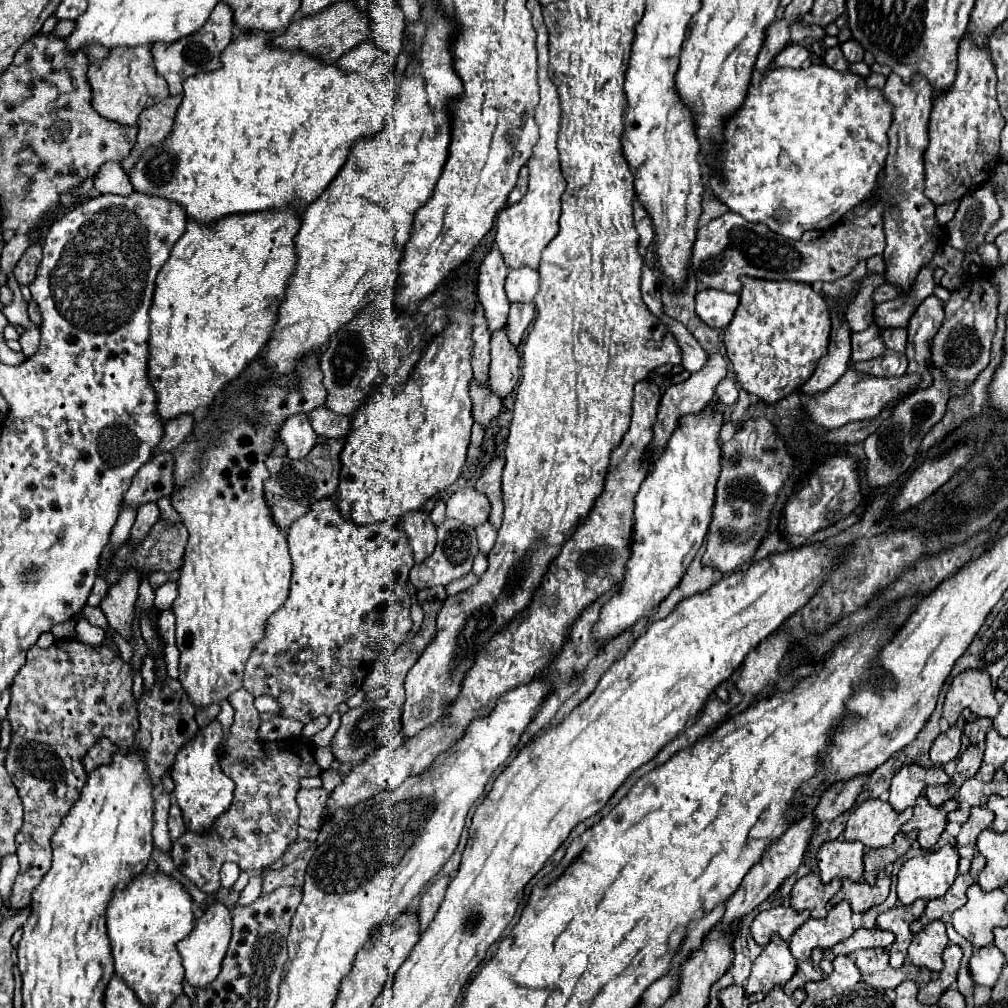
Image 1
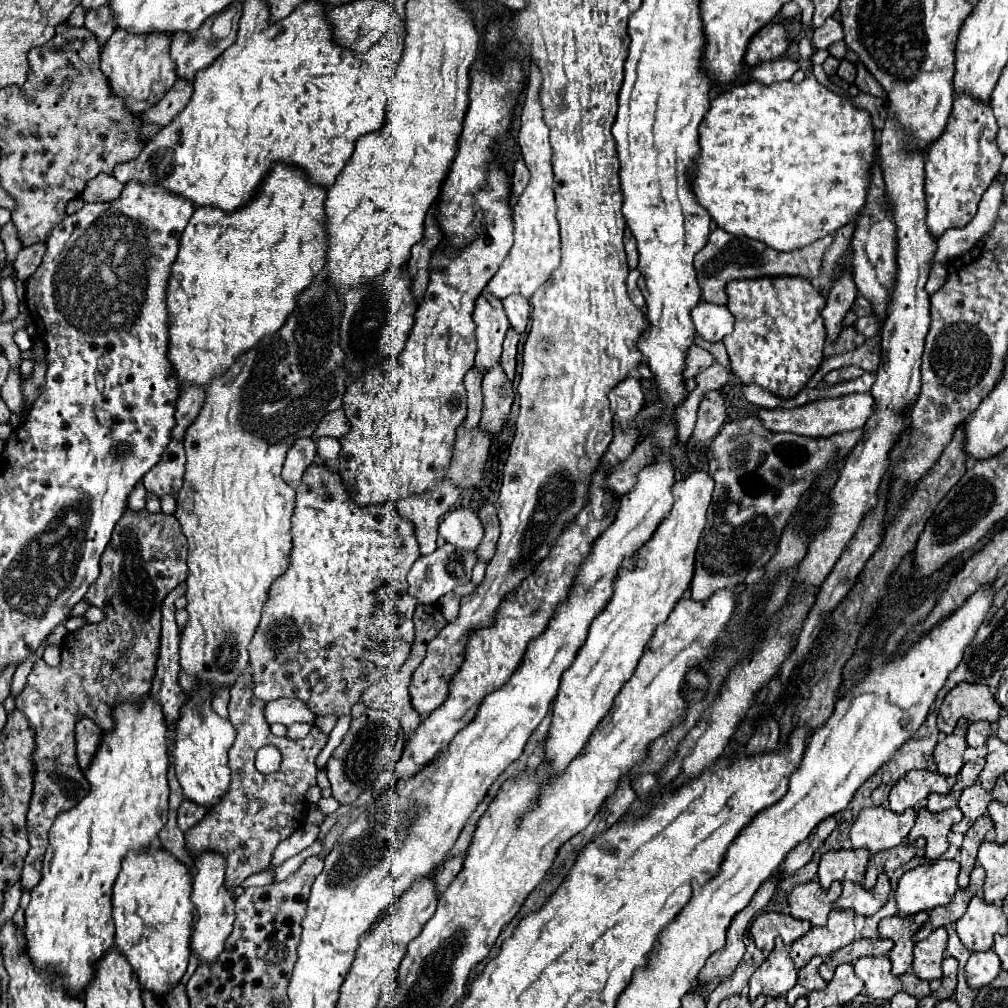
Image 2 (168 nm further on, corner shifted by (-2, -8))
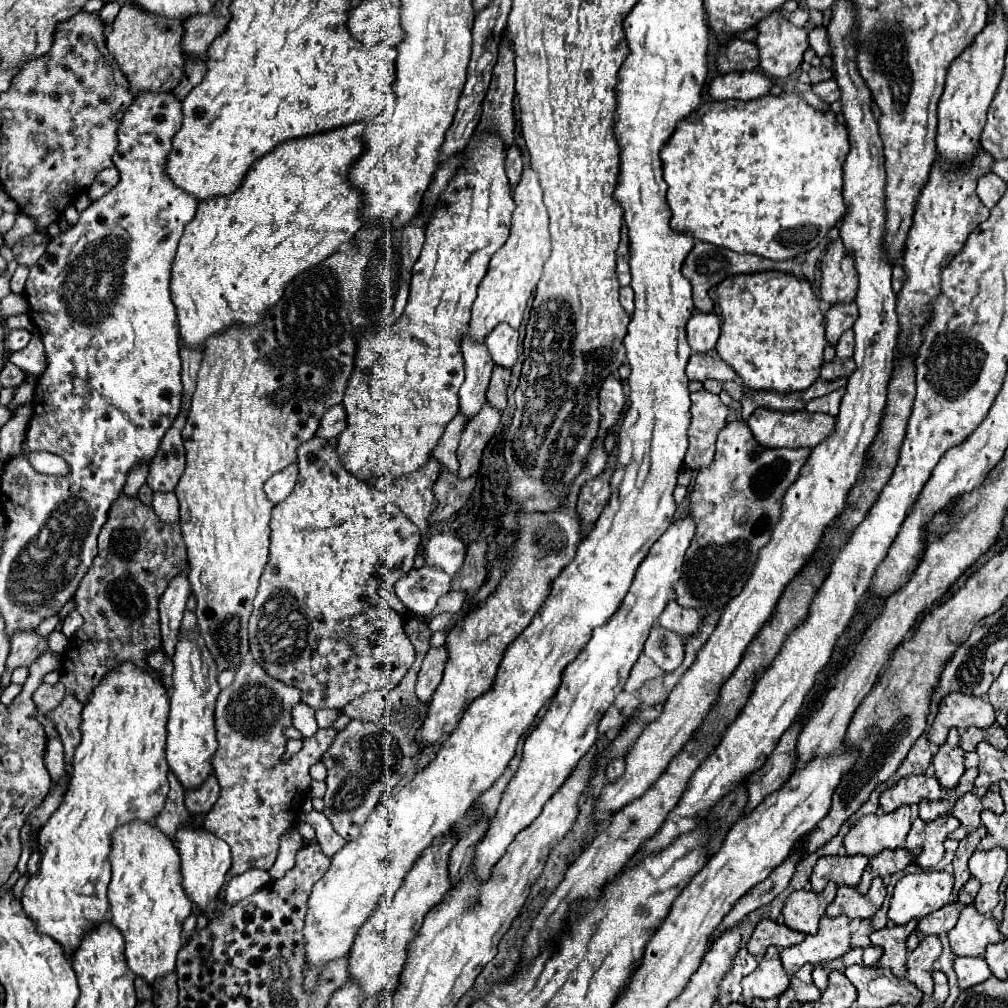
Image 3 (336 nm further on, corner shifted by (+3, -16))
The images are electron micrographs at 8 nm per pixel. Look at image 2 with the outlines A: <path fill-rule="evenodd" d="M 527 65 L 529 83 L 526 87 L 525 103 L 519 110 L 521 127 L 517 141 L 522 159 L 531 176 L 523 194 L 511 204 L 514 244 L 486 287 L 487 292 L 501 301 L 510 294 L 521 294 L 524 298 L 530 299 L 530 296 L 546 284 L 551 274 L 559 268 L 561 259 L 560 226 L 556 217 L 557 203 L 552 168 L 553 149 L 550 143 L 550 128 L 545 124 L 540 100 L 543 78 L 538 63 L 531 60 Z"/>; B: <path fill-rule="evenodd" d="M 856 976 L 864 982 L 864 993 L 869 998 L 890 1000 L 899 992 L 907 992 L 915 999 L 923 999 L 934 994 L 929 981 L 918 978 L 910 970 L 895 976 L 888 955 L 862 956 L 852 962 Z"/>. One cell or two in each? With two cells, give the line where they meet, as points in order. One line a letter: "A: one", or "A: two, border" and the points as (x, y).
A: one
B: one

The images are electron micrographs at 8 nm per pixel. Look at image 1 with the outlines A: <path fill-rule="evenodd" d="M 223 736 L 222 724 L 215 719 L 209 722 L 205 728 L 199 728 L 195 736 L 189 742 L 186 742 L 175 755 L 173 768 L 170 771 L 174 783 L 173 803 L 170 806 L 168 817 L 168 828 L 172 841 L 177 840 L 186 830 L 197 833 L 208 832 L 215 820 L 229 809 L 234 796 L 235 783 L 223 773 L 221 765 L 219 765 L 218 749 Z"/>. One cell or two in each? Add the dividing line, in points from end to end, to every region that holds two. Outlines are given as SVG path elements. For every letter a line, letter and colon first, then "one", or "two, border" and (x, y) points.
A: two, border (173, 802), (180, 807), (187, 829)

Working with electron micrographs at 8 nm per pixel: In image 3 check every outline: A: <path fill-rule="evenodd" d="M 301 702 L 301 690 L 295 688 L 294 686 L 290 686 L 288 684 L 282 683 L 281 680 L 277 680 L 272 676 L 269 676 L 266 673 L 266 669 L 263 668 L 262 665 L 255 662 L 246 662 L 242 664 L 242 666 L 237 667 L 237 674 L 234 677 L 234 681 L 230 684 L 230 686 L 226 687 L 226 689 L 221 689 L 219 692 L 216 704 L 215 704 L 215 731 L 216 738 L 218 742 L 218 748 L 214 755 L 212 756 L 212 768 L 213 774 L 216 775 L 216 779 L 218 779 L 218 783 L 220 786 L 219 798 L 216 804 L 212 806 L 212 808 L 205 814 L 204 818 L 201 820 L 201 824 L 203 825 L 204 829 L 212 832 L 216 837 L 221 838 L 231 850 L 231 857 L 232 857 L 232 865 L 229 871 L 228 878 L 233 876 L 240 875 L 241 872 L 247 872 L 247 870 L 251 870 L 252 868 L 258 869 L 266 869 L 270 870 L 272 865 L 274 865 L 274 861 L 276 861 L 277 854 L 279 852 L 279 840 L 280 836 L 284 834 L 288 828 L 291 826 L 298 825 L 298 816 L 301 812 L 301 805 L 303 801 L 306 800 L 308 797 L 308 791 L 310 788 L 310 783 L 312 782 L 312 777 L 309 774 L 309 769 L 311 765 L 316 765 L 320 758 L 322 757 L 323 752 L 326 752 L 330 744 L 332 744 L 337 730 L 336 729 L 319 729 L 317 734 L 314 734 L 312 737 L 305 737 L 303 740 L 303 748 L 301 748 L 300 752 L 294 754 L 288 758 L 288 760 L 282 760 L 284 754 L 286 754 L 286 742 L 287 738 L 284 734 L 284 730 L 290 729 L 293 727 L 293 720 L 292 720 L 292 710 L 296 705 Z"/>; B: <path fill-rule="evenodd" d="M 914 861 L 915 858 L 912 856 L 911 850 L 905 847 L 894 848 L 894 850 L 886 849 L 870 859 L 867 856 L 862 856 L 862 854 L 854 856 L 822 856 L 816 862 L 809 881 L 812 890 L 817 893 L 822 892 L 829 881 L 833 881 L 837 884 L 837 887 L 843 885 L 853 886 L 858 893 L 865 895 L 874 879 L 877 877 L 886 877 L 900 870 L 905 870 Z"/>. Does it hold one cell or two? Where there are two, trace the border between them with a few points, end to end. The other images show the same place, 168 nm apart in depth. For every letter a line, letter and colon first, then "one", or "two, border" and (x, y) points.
A: one
B: two, border (869, 859), (861, 873), (855, 886)

